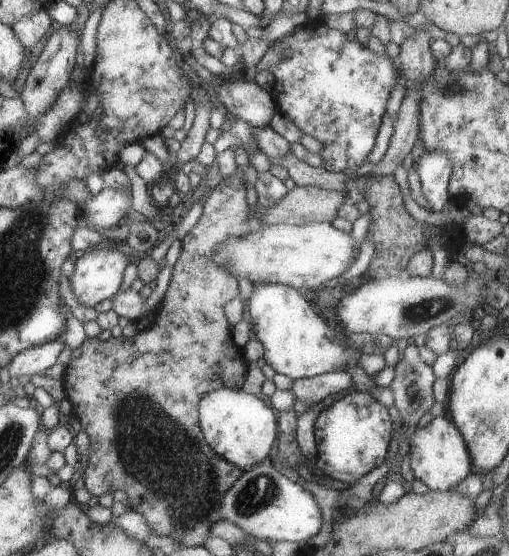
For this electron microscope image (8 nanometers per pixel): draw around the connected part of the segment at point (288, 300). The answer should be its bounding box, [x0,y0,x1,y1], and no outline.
[245,283,367,386]

